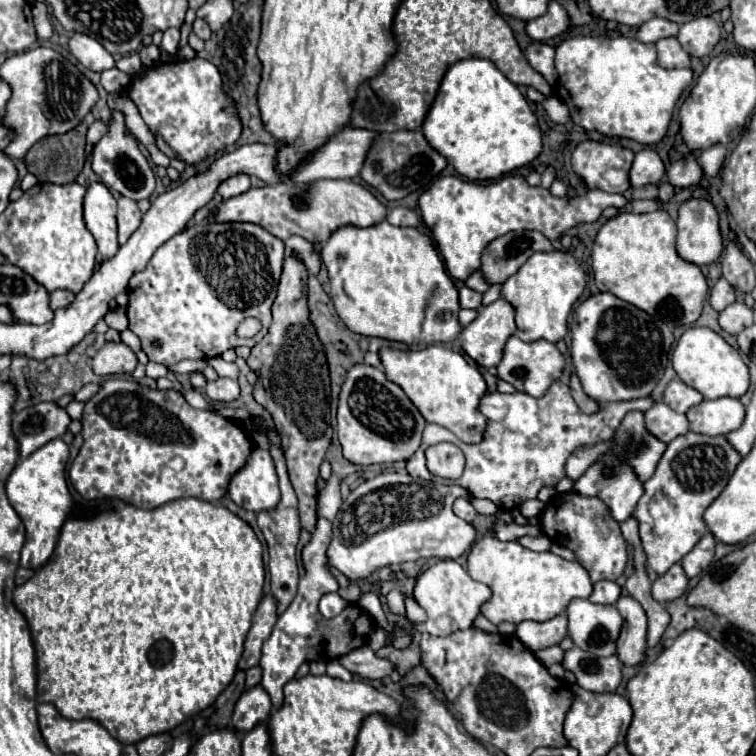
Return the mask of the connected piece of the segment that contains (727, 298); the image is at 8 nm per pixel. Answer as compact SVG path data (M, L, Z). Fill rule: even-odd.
M719 279L715 285L713 285L713 289L711 289L711 293L709 293L709 303L711 303L711 307L715 309L715 311L723 311L727 305L731 305L731 303L735 303L737 301L737 295L735 295L735 289L727 283L727 279Z

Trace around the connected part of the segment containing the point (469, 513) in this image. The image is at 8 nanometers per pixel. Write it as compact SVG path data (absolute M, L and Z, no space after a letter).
M457 499L457 501L453 503L453 513L455 513L459 519L467 521L467 523L473 523L473 519L477 517L477 511L475 511L473 505L469 503L469 499Z

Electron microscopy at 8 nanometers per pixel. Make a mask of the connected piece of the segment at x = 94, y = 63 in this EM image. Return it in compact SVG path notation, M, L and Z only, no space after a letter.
M75 33L69 39L69 47L71 47L73 57L91 71L101 73L101 71L111 69L115 65L111 53L99 41L95 41L83 33Z

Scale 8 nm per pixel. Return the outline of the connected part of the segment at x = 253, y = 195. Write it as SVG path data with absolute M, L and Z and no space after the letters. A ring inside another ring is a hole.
M319 179L315 183L277 183L265 187L251 187L243 195L235 199L221 201L211 209L209 221L233 223L233 221L247 221L265 227L275 237L287 239L289 235L299 235L307 241L327 241L329 235L343 225L357 225L357 227L371 227L383 221L387 209L359 183L351 179ZM301 199L303 205L295 201Z

